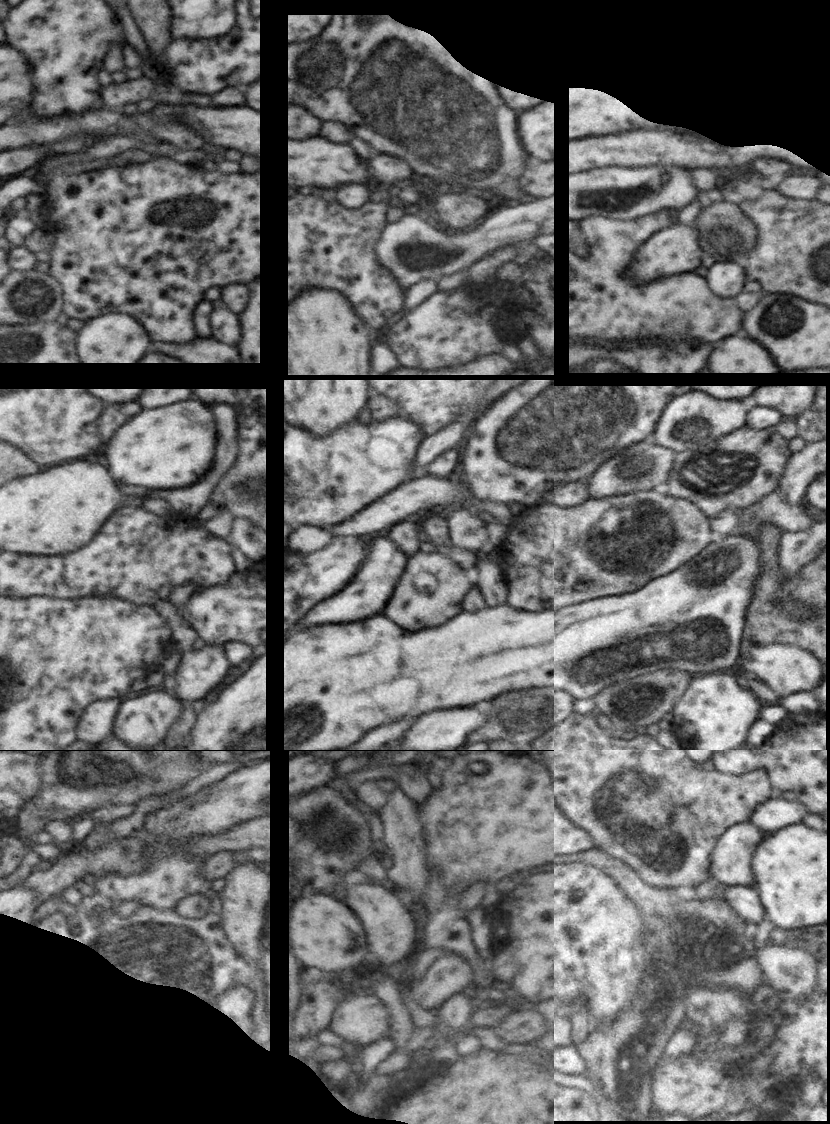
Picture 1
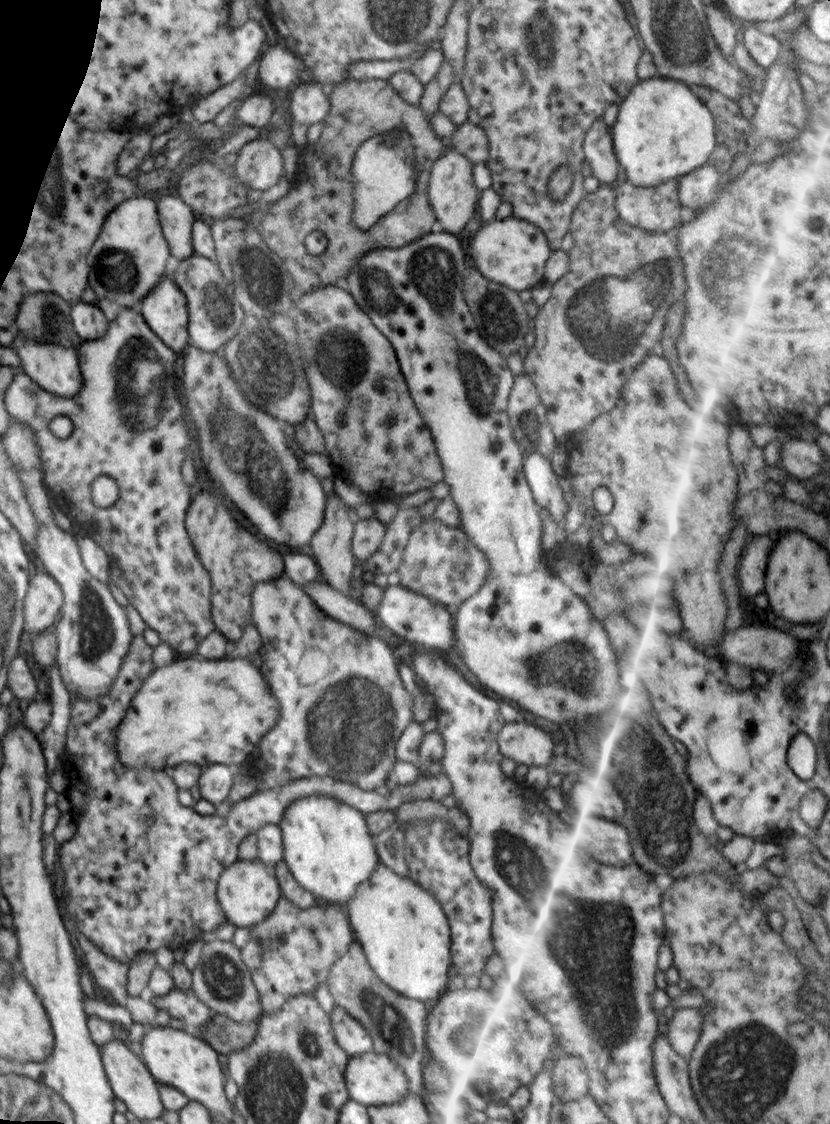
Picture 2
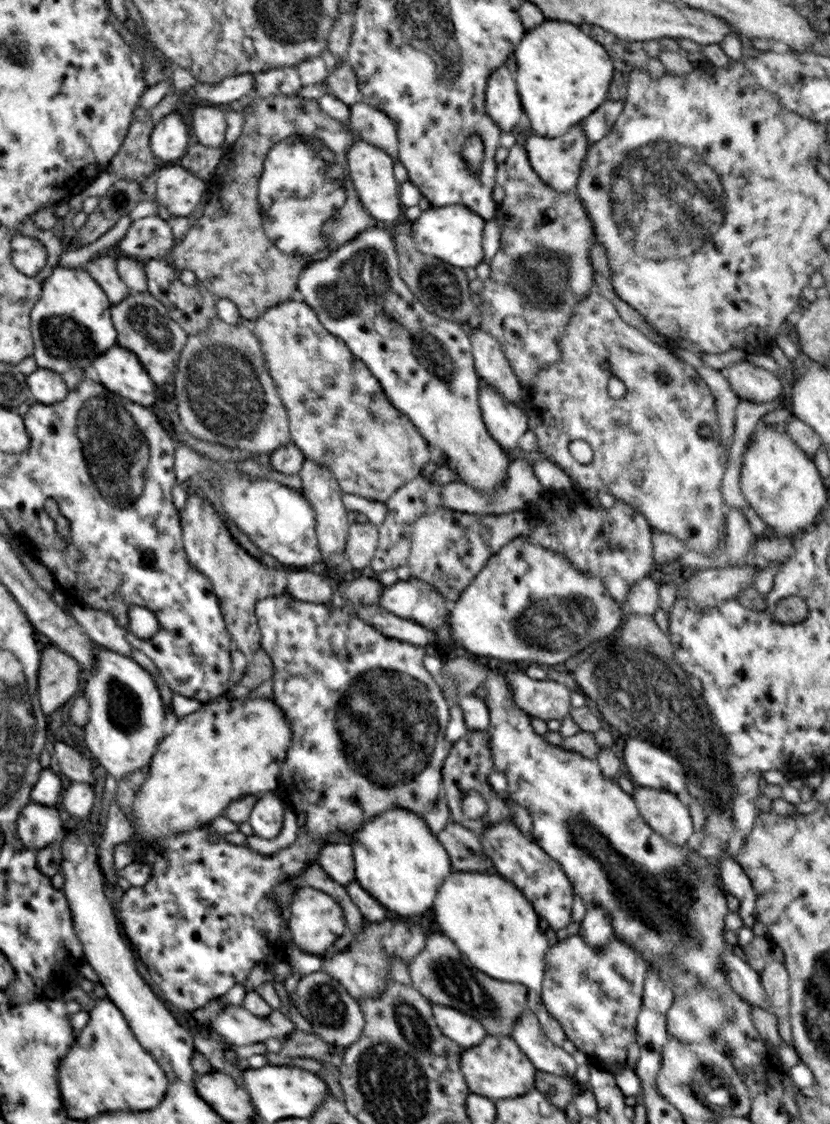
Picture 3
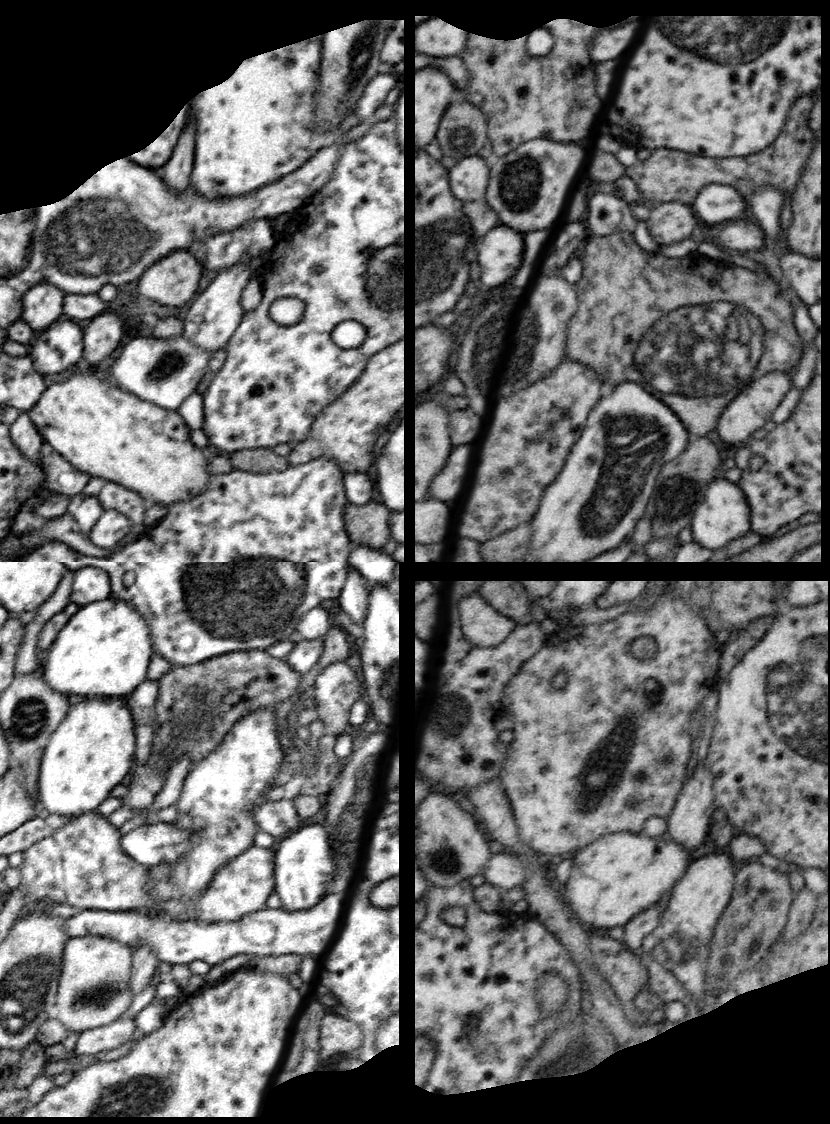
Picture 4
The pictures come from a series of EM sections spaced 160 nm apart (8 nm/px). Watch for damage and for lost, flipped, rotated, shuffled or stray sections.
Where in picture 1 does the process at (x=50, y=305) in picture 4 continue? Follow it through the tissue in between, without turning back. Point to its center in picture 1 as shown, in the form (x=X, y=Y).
(x=293, y=122)

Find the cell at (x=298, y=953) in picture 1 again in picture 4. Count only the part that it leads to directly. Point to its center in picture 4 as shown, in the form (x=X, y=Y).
(x=619, y=876)

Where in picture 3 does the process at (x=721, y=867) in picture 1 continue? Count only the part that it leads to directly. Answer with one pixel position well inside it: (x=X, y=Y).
(x=558, y=161)

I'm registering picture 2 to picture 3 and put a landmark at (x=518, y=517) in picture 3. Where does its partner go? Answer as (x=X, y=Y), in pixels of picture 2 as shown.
(x=522, y=549)

